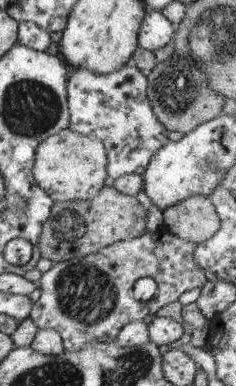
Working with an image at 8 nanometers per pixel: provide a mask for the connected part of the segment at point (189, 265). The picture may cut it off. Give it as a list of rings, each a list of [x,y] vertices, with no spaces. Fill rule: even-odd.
[[[157,231],[154,234],[142,233],[138,237],[133,237],[131,240],[117,241],[105,248],[99,250],[95,254],[90,254],[84,257],[72,258],[71,260],[61,261],[55,263],[47,272],[42,274],[41,277],[41,293],[39,299],[34,302],[32,306],[32,311],[30,312],[30,319],[37,325],[38,329],[53,329],[55,332],[58,332],[62,336],[62,343],[65,351],[77,351],[81,349],[86,343],[93,340],[115,340],[116,336],[119,334],[119,331],[130,322],[133,321],[143,321],[143,318],[148,314],[153,314],[159,310],[159,308],[163,308],[169,302],[175,302],[178,300],[179,296],[183,294],[183,292],[187,290],[193,290],[193,288],[202,287],[206,283],[205,273],[201,270],[201,267],[195,262],[194,252],[195,252],[195,244],[190,243],[189,241],[183,240],[178,236],[175,236],[170,232],[162,232],[158,233]],[[139,278],[153,278],[157,283],[157,289],[154,297],[148,301],[137,300],[135,296],[133,296],[133,286],[135,286],[135,282],[139,280]]]

